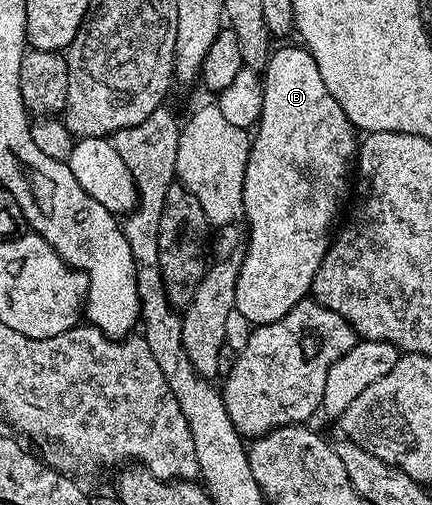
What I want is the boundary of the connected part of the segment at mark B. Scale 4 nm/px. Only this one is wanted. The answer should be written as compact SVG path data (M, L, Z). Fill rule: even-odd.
M302 44L283 45L272 52L267 61L266 69L262 70L263 106L259 116L259 124L253 133L251 154L245 167L245 183L243 184L243 217L247 221L247 233L251 242L247 245L247 253L242 254L241 271L237 275L237 295L235 296L235 312L245 315L253 326L273 324L281 319L287 312L311 291L311 284L317 275L317 267L321 267L321 259L325 259L327 249L333 240L333 230L336 228L335 220L339 217L339 208L347 197L347 188L353 185L353 166L357 161L357 130L350 119L341 111L341 103L329 95L329 87L325 87L325 79L321 79L321 70L317 67L317 59Z

